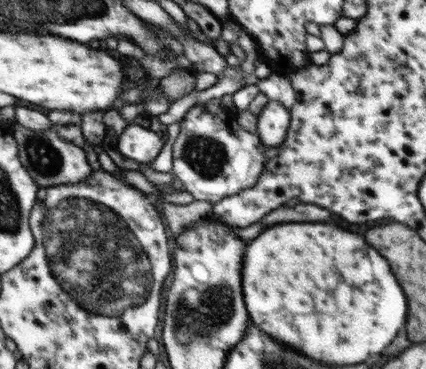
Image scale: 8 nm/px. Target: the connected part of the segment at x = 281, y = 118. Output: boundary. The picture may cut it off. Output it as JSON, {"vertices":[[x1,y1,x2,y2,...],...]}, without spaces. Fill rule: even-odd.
{"vertices":[[269,101,257,115,257,134,266,147,281,145,290,127,290,109,279,101]]}

